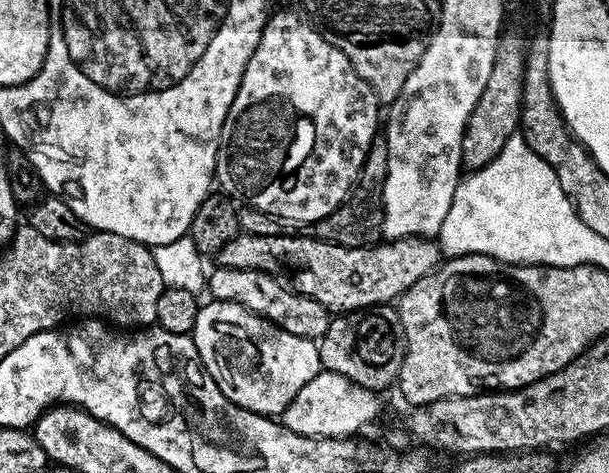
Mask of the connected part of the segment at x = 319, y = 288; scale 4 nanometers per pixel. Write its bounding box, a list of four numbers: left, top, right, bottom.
[216,233,440,313]

